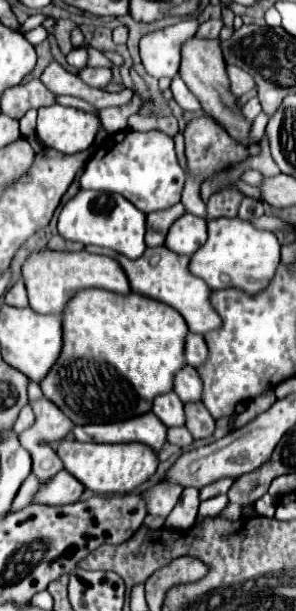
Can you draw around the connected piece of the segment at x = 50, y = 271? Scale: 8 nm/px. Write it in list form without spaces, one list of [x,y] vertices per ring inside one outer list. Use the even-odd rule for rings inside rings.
[[[52,250],[36,252],[24,262],[22,276],[24,276],[28,298],[30,298],[30,308],[38,314],[62,314],[66,304],[72,300],[72,296],[80,292],[82,288],[102,288],[102,290],[116,292],[116,294],[132,292],[126,272],[114,258],[100,256],[100,254],[88,254],[86,250],[82,252],[52,252]]]

